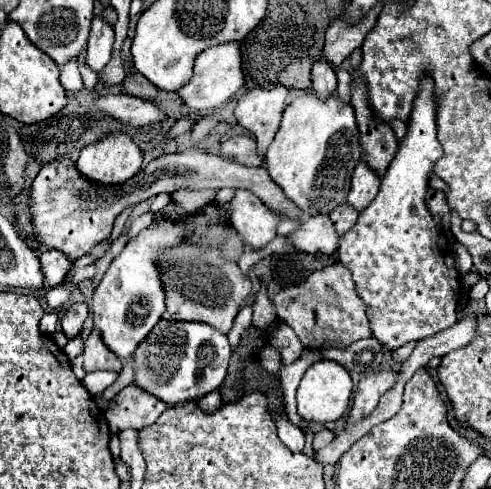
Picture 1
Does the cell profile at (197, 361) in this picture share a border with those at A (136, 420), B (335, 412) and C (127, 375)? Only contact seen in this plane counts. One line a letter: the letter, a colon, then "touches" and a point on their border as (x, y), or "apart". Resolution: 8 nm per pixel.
A: touches (151, 392)
B: apart
C: touches (134, 369)

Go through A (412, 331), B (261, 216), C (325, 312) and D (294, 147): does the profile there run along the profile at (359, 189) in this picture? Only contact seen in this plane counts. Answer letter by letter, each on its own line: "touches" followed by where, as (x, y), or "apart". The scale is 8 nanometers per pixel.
A: touches (374, 198)
B: apart
C: apart
D: touches (351, 179)

